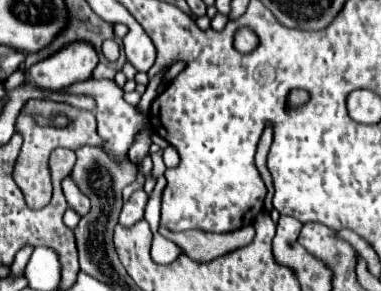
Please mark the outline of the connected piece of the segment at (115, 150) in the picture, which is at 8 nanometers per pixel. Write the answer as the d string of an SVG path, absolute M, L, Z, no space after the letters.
M89 79L85 83L75 83L73 87L69 87L65 93L87 93L87 95L93 95L95 101L97 101L97 133L101 135L103 143L101 147L109 153L109 157L117 163L125 161L131 145L135 143L135 137L143 131L143 129L149 129L151 123L149 123L149 117L139 111L137 107L129 105L123 101L123 89L117 87L113 81L97 81L97 79Z

